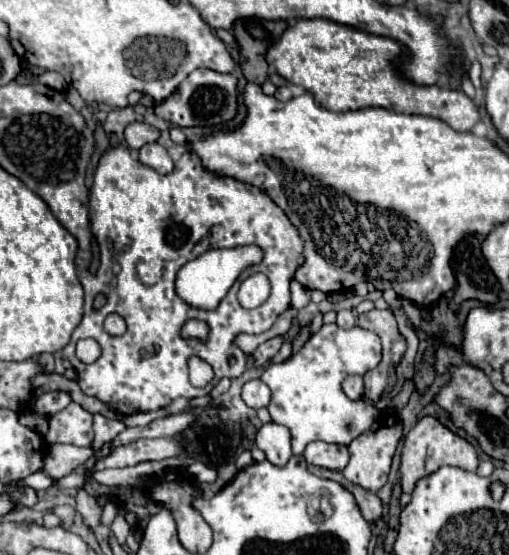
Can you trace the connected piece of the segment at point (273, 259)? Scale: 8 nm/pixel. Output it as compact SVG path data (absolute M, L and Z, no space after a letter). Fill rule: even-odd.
M126 146L110 148L110 152L100 158L94 176L90 220L100 246L100 268L96 276L80 274L86 292L84 318L62 350L62 356L76 368L78 384L88 396L108 404L126 404L134 412L148 412L164 408L176 398L208 394L224 376L224 356L234 354L234 336L238 332L262 334L290 308L290 278L302 262L302 238L298 230L260 188L206 170L202 160L192 152L184 152L170 174L158 174L142 162L132 160ZM244 244L258 244L266 252L264 260L242 272L214 310L194 308L176 294L174 280L186 262L210 248ZM256 272L268 276L272 292L262 306L246 310L238 304L236 294L242 280ZM98 294L106 294L108 298L102 308L94 308ZM110 312L126 320L128 330L124 336L104 332L102 322ZM190 318L208 322L208 342L180 338L182 322ZM80 338L96 338L102 348L102 356L96 362L84 364L76 358L74 346ZM192 356L198 356L216 372L214 380L204 388L194 388L188 380L188 360Z

